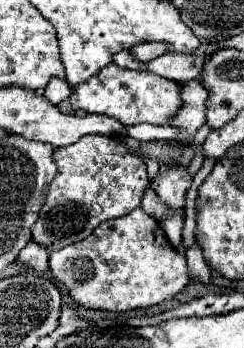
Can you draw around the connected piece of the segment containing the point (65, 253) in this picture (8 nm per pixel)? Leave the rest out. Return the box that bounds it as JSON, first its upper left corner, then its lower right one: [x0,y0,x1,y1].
[49,208,189,312]

